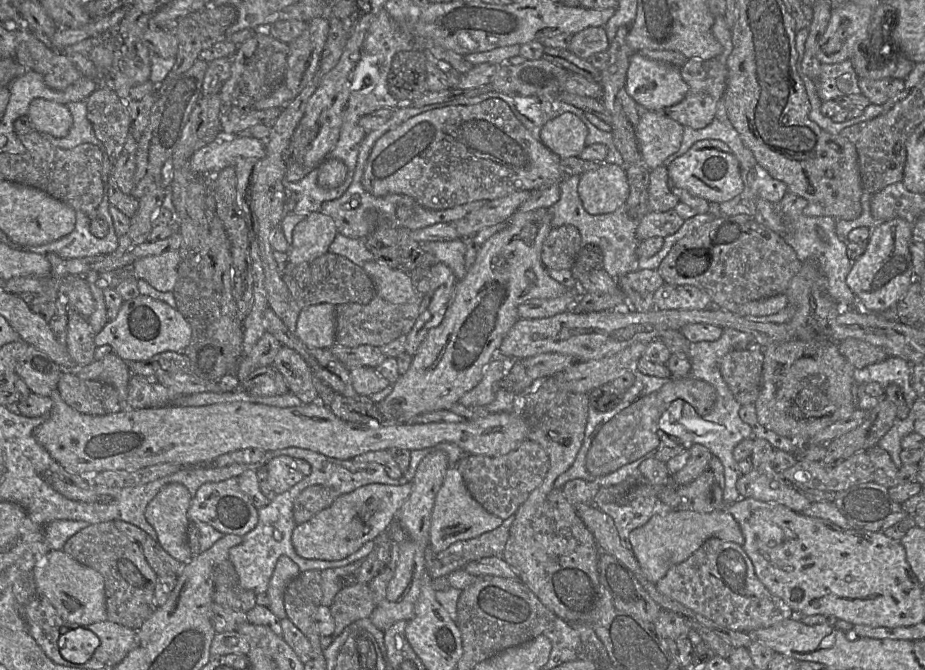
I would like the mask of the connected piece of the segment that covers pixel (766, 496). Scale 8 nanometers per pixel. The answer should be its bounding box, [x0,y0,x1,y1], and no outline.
[736,438,811,513]

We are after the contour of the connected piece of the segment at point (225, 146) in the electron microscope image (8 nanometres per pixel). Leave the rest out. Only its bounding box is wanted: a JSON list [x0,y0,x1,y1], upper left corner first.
[190,137,265,173]

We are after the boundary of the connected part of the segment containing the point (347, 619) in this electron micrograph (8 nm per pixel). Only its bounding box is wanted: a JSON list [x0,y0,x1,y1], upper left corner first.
[330,583,376,637]

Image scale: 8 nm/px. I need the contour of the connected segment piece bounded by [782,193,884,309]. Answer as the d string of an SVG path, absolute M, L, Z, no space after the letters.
M863 193L861 197L862 213L854 220L835 220L830 216L807 216L797 214L807 202L802 197L797 197L785 217L786 233L783 240L794 250L798 260L815 261L824 278L824 287L828 295L843 309L855 309L857 298L847 284L847 276L850 273L853 262L847 256L847 236L853 229L867 227L870 230L884 223L875 219L871 214L870 198L872 194Z

